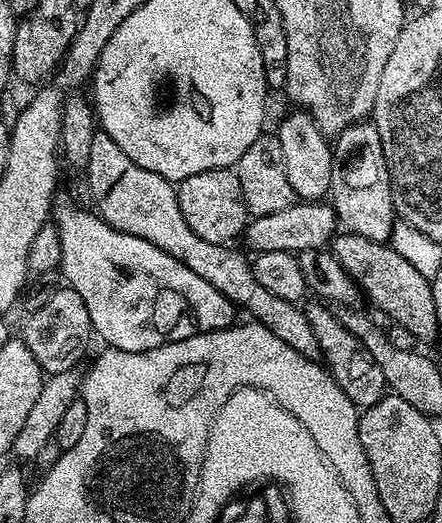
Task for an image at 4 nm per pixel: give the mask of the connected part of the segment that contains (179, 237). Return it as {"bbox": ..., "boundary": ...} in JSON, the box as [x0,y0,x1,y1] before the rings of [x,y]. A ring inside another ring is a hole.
{"bbox":[84,129,321,359],"boundary":[[[99,129],[91,137],[91,157],[84,174],[89,178],[92,206],[96,214],[107,221],[107,225],[117,231],[143,237],[143,241],[151,241],[151,245],[187,265],[191,273],[203,277],[207,285],[215,285],[225,299],[230,299],[238,308],[246,307],[256,322],[271,329],[271,333],[291,345],[291,349],[308,359],[321,359],[319,341],[315,341],[315,329],[311,329],[304,310],[296,303],[283,301],[283,297],[275,297],[271,289],[263,289],[263,285],[259,285],[259,277],[255,277],[252,262],[248,258],[245,260],[239,252],[232,251],[232,246],[203,241],[199,233],[194,233],[191,225],[183,221],[176,186],[170,180],[159,177],[159,173],[151,173],[135,165],[135,161],[131,161],[131,157],[127,157],[127,153],[123,153],[115,141],[111,141],[106,131]]]}

